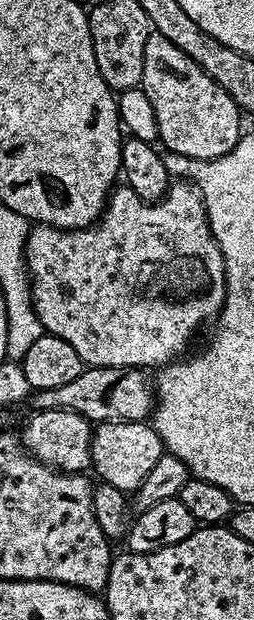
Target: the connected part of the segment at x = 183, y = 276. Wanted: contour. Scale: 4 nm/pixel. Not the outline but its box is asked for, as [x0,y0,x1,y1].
[25,180,227,368]

